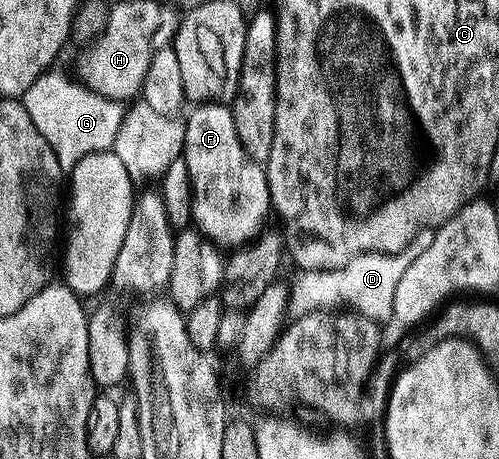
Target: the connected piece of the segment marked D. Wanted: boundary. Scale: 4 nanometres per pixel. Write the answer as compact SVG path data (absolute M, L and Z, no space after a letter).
M420 230L399 252L394 254L360 254L334 270L307 270L289 286L288 313L293 316L313 310L352 308L372 322L385 324L393 317L395 288L412 263L430 247L433 230Z

